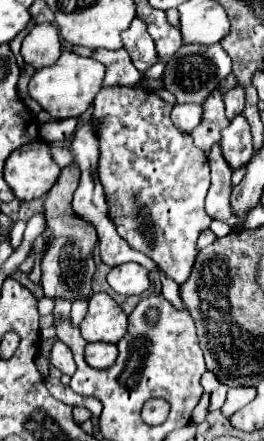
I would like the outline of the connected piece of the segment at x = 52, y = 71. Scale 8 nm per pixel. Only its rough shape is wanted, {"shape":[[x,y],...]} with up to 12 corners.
{"shape":[[63,51],[31,77],[29,95],[55,119],[79,117],[105,67]]}

